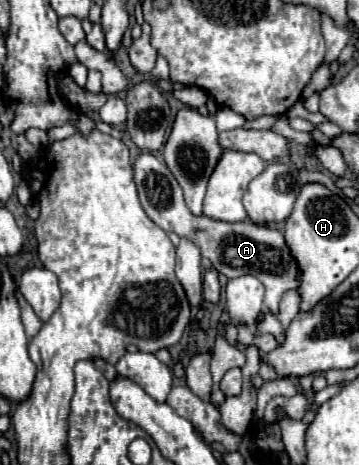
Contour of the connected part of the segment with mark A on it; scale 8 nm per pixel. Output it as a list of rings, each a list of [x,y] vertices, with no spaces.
[[[139,153],[133,163],[133,181],[137,185],[139,201],[147,213],[147,217],[159,225],[167,233],[177,233],[179,237],[187,237],[201,247],[203,257],[211,259],[215,269],[227,279],[235,279],[239,275],[255,275],[265,287],[265,307],[273,313],[279,307],[279,299],[287,289],[295,289],[299,285],[297,275],[299,267],[289,253],[289,247],[283,235],[277,229],[267,225],[257,225],[251,221],[241,223],[223,223],[209,219],[205,215],[195,217],[185,201],[177,179],[171,175],[165,163],[161,163],[153,153]]]

